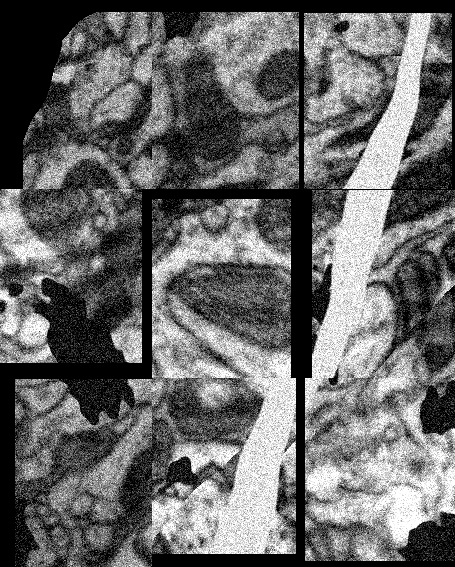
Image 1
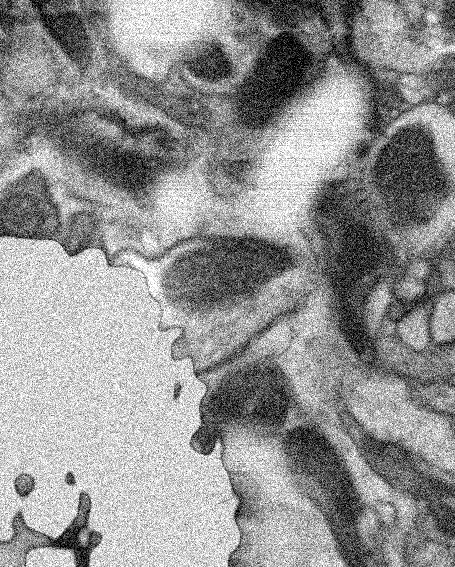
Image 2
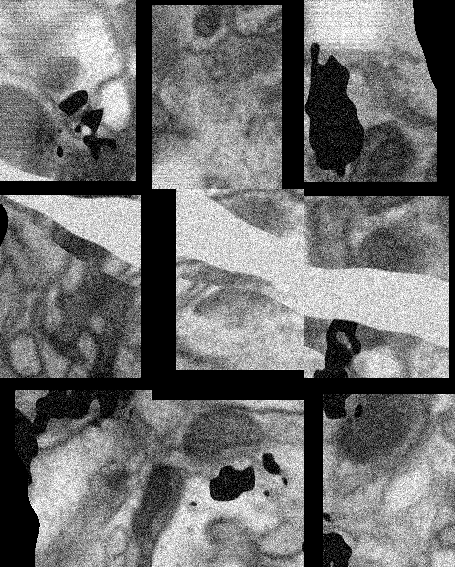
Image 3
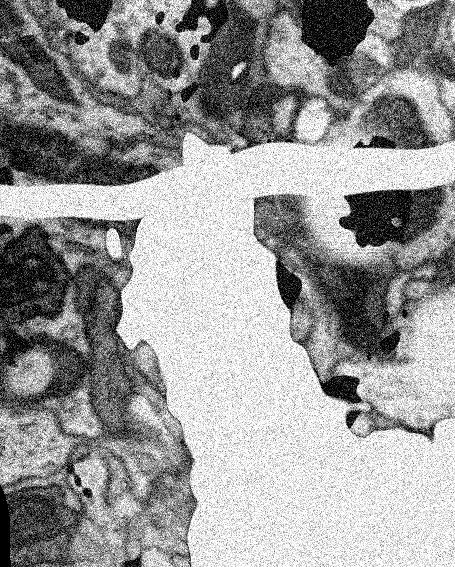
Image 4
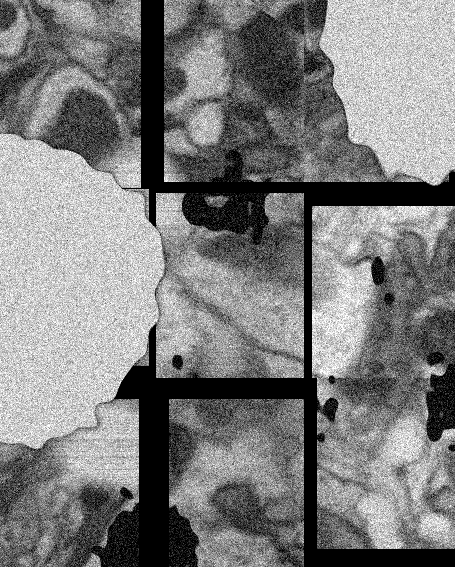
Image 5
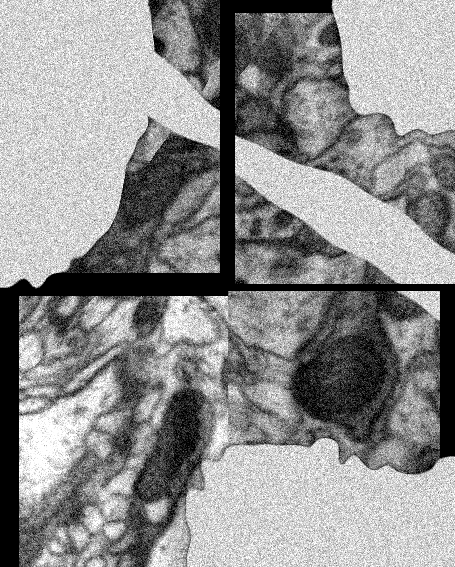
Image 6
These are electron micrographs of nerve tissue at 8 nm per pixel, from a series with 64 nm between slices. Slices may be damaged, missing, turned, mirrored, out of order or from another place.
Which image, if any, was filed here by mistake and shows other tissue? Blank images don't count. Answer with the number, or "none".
none

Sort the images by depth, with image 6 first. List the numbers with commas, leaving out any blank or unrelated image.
6, 3, 5, 2, 4, 1

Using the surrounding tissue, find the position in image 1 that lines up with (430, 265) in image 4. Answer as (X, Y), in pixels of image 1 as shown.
(30, 268)

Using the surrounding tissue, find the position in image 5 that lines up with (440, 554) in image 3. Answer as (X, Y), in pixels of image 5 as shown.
(429, 518)

